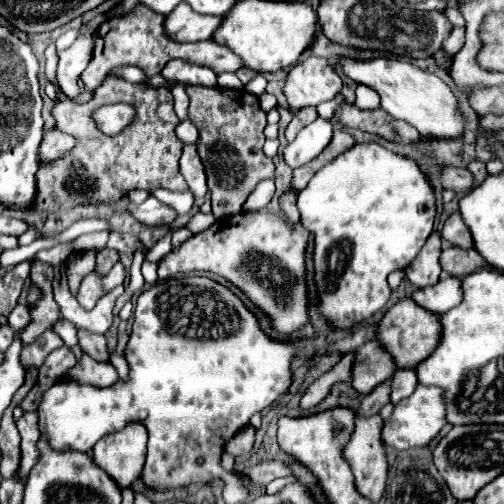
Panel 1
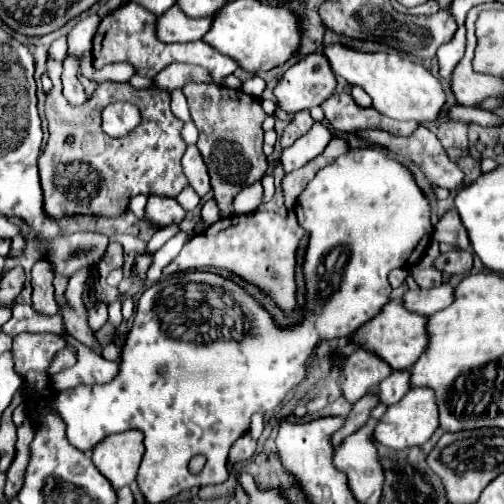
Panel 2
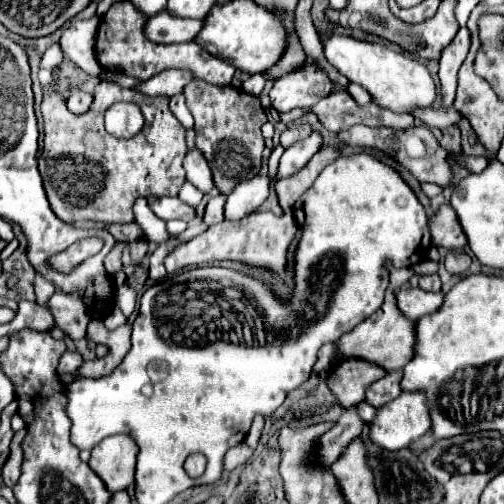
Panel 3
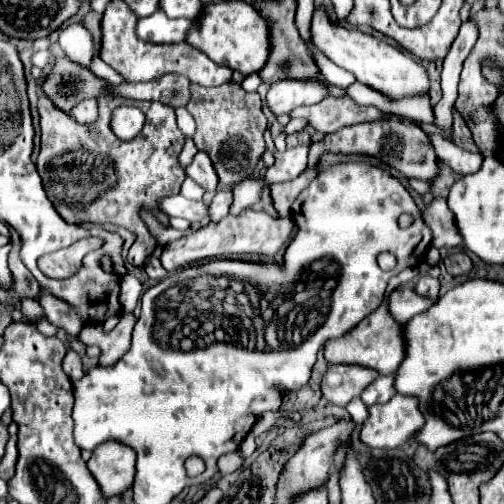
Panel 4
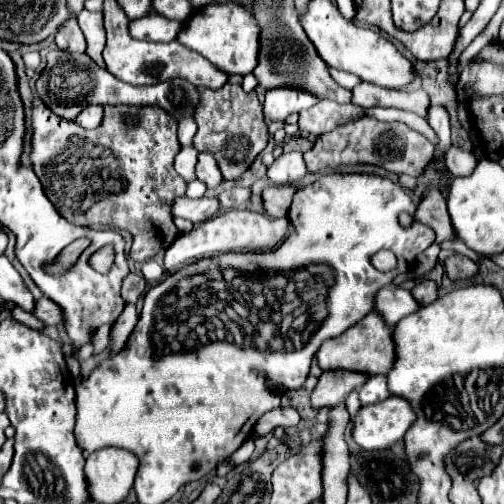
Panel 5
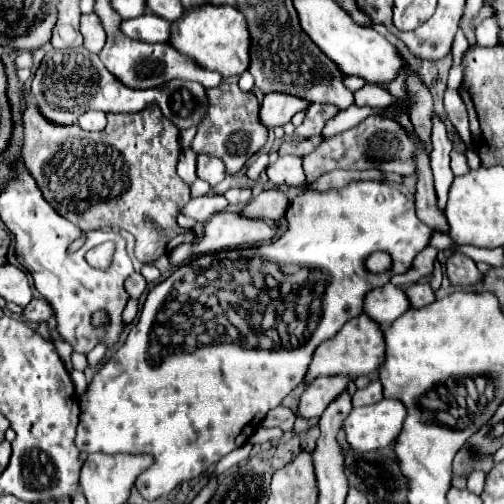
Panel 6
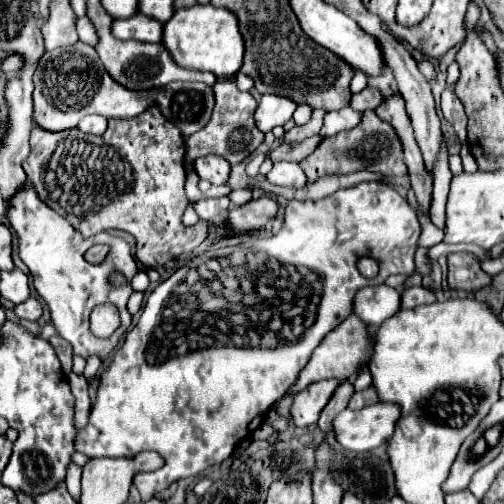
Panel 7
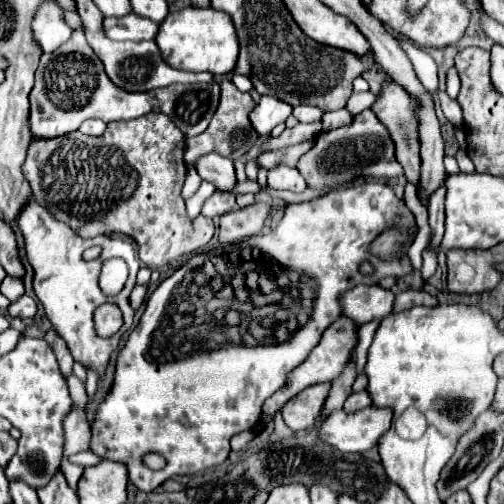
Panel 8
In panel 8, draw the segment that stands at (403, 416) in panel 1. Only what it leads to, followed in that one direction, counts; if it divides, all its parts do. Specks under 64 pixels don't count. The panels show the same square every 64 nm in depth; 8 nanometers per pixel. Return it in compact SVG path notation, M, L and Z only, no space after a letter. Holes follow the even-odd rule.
M368 406L362 408L358 412L332 412L332 416L328 416L328 420L320 422L320 438L328 444L332 444L334 448L338 448L340 452L366 452L374 446L378 446L378 440L390 430L392 426L392 408L376 408L376 406Z

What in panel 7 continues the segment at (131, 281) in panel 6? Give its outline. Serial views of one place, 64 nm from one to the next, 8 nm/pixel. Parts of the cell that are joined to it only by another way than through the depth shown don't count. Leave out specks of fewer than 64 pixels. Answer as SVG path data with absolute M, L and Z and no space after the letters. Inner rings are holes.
M138 270L138 272L134 274L134 278L132 278L130 284L132 284L132 290L134 290L134 292L144 292L144 290L148 288L150 280L148 280L148 276L146 276L144 270Z

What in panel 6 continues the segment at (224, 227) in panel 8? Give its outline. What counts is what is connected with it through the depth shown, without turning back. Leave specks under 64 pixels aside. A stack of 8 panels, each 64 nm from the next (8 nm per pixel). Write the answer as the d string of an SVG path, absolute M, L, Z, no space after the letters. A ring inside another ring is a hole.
M264 190L250 204L244 206L244 216L256 216L262 220L278 220L288 208L288 198L280 190Z

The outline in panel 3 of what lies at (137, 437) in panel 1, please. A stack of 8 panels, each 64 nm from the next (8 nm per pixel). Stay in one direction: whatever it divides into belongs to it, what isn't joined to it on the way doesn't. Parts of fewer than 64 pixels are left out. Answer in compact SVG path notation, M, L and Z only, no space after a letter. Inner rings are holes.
M116 434L104 438L90 456L90 468L104 480L110 492L126 490L134 484L138 446L132 436Z

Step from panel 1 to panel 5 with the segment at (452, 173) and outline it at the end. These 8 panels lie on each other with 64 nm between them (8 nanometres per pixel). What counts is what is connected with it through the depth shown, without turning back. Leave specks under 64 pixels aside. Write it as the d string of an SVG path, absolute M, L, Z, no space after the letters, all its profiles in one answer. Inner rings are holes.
M360 118L352 124L340 126L332 132L326 132L316 138L312 150L304 154L308 172L318 172L326 166L338 168L342 164L374 164L396 174L422 176L432 162L432 144L420 132L408 128L400 122L380 122L376 118Z

